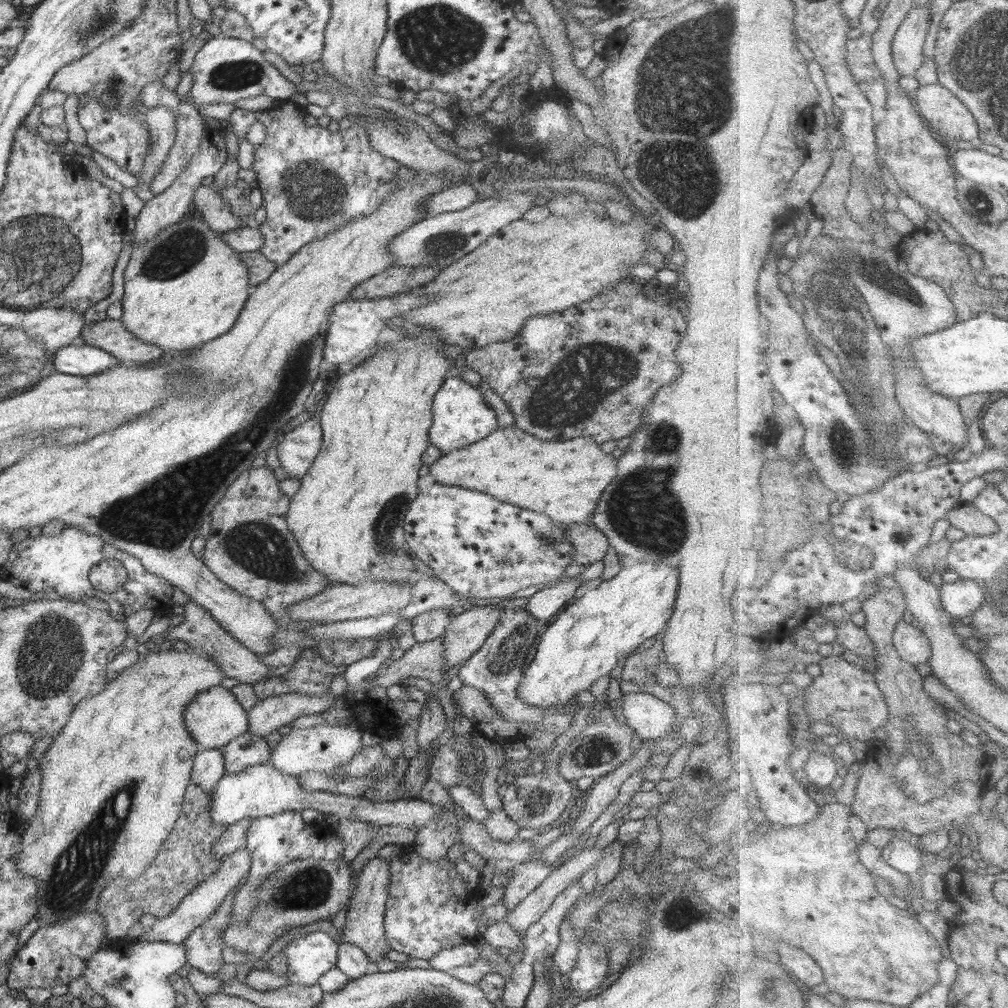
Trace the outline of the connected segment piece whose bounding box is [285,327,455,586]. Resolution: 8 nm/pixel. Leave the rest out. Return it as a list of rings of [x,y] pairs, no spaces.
[[[410,327],[410,335],[408,338],[401,338],[398,341],[389,341],[385,344],[382,344],[381,346],[377,346],[376,353],[374,355],[365,358],[360,365],[357,365],[354,367],[354,369],[346,368],[342,370],[342,375],[340,376],[338,382],[336,382],[336,385],[334,386],[334,389],[330,391],[327,396],[324,398],[326,402],[323,404],[323,406],[320,406],[318,409],[318,412],[316,416],[318,417],[321,429],[323,430],[323,438],[322,438],[322,447],[320,450],[320,453],[318,456],[314,459],[314,462],[310,465],[310,468],[308,469],[308,472],[299,479],[300,481],[300,487],[296,494],[291,498],[288,514],[286,517],[287,527],[290,529],[290,532],[293,532],[294,538],[297,540],[298,546],[300,547],[300,550],[302,551],[302,554],[304,555],[304,558],[310,563],[310,566],[312,568],[315,568],[320,574],[323,574],[330,583],[334,584],[346,584],[346,585],[358,585],[364,584],[364,583],[374,583],[374,582],[380,582],[384,581],[386,583],[411,583],[414,584],[416,581],[416,578],[418,576],[418,571],[416,570],[416,567],[414,567],[414,560],[410,557],[411,551],[409,550],[408,543],[405,541],[405,530],[403,527],[404,524],[404,517],[406,514],[406,511],[408,510],[409,504],[418,496],[419,488],[418,485],[416,485],[416,482],[418,482],[418,478],[420,474],[420,468],[422,468],[423,460],[422,455],[424,455],[424,452],[429,448],[430,442],[428,442],[428,434],[429,434],[429,428],[432,426],[433,423],[433,412],[432,412],[432,405],[434,400],[434,395],[440,390],[441,385],[444,383],[444,380],[447,376],[449,376],[455,369],[452,366],[452,360],[448,359],[447,355],[444,353],[444,347],[443,345],[448,345],[446,343],[442,343],[438,337],[434,337],[432,335],[432,331],[428,331],[428,329],[424,329],[424,327],[416,327],[412,328]]]

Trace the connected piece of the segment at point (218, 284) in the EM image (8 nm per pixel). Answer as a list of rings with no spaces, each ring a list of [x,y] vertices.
[[[190,213],[180,222],[163,228],[154,238],[133,242],[131,259],[124,270],[122,318],[124,328],[140,341],[154,345],[164,353],[188,352],[222,337],[237,322],[246,304],[250,286],[245,262],[221,239],[221,233],[212,230],[205,220]]]

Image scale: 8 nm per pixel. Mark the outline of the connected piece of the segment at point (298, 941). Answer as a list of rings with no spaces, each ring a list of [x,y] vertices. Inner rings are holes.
[[[327,931],[298,932],[283,948],[289,966],[289,972],[287,973],[289,984],[316,985],[325,972],[337,966],[338,949],[338,942]]]

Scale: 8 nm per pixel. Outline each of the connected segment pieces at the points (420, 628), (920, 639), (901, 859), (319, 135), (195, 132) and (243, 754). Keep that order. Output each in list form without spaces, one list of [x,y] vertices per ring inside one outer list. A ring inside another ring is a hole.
[[[438,607],[415,616],[411,621],[411,629],[417,642],[426,642],[442,637],[451,621],[450,607]]]
[[[904,619],[895,632],[895,645],[902,658],[914,666],[929,662],[933,653],[931,637],[924,630],[918,630]]]
[[[894,840],[888,848],[883,849],[886,861],[898,871],[908,873],[908,875],[919,873],[920,869],[925,867],[924,855],[913,841]]]
[[[279,100],[270,110],[258,112],[243,109],[238,104],[229,120],[238,138],[244,137],[255,122],[262,122],[266,126],[267,137],[260,145],[255,146],[252,168],[267,212],[266,220],[257,226],[264,237],[259,251],[277,267],[286,264],[296,252],[313,240],[332,234],[347,222],[372,214],[399,186],[397,173],[401,164],[374,150],[369,134],[357,120],[354,120],[350,130],[331,132],[327,127],[307,126],[304,123],[306,115],[305,108],[289,100]]]
[[[190,96],[178,100],[178,115],[175,122],[175,143],[170,149],[161,171],[154,177],[150,189],[161,191],[172,186],[172,183],[184,172],[204,135],[203,116],[199,107]]]
[[[246,731],[230,740],[221,748],[224,758],[224,774],[234,774],[248,767],[266,763],[272,754],[271,746],[265,737]]]

